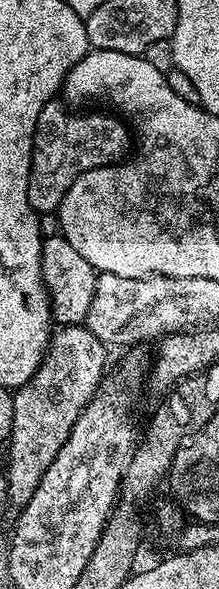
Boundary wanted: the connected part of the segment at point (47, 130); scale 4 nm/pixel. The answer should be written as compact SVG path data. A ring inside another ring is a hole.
M59 98L51 99L46 105L42 105L42 113L38 113L38 128L36 133L36 142L32 144L32 168L30 169L30 185L28 186L28 200L30 205L37 213L45 213L44 211L52 211L52 213L59 212L60 202L62 197L66 197L66 193L70 189L70 185L75 181L79 175L85 172L92 173L97 169L107 169L113 165L119 164L120 159L127 151L130 151L130 131L127 126L115 114L112 113L92 113L96 115L79 115L79 110L73 109L67 102L61 101Z

